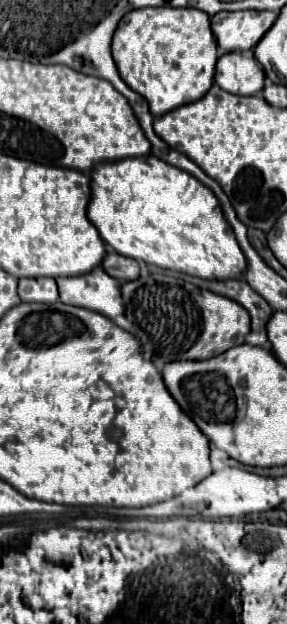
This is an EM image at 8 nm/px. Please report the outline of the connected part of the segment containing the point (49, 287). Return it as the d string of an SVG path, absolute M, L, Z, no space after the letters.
M20 278L18 296L22 302L58 302L58 286L52 278Z

